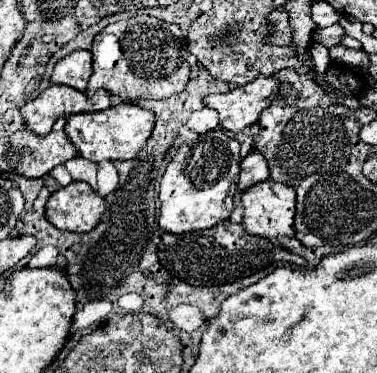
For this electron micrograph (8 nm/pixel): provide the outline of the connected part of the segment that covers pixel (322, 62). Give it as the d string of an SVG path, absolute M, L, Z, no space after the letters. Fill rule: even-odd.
M314 42L310 48L310 53L313 57L314 64L316 67L315 82L320 86L323 83L322 76L326 72L329 64L329 50L320 43Z

